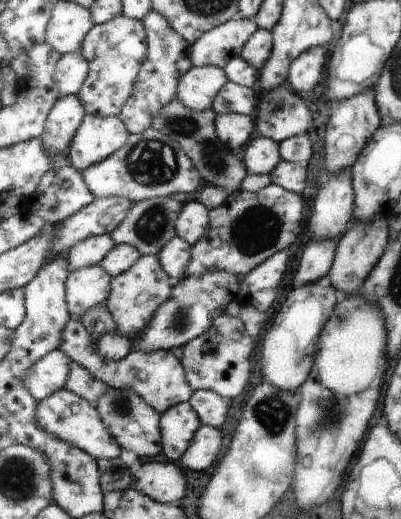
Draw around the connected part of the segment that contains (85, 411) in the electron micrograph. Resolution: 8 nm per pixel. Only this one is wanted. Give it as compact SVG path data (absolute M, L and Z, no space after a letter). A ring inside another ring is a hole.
M68 389L54 393L54 395L40 401L38 421L48 433L56 435L62 441L76 445L96 459L112 460L124 455L120 441L114 437L113 431L106 425L97 406L92 405L91 401L80 397L77 393L68 391Z

